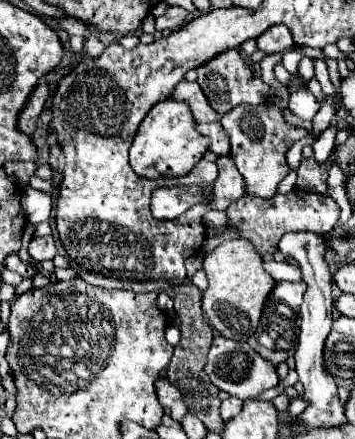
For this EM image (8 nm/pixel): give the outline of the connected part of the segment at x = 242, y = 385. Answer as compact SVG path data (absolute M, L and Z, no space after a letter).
M215 335L213 345L209 349L207 355L207 375L211 377L211 381L221 389L227 391L229 395L235 395L239 399L249 399L249 397L257 397L263 391L275 387L279 383L279 375L277 375L277 365L267 361L265 357L261 357L249 343L239 343L233 339L225 339L221 335Z

